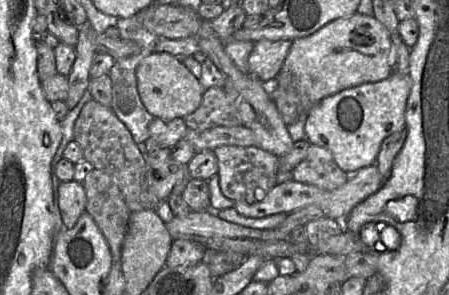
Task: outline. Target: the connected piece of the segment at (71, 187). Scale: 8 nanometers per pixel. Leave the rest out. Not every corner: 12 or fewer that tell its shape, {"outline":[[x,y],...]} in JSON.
{"outline":[[75,180],[60,182],[58,209],[64,229],[86,211],[86,192]]}

